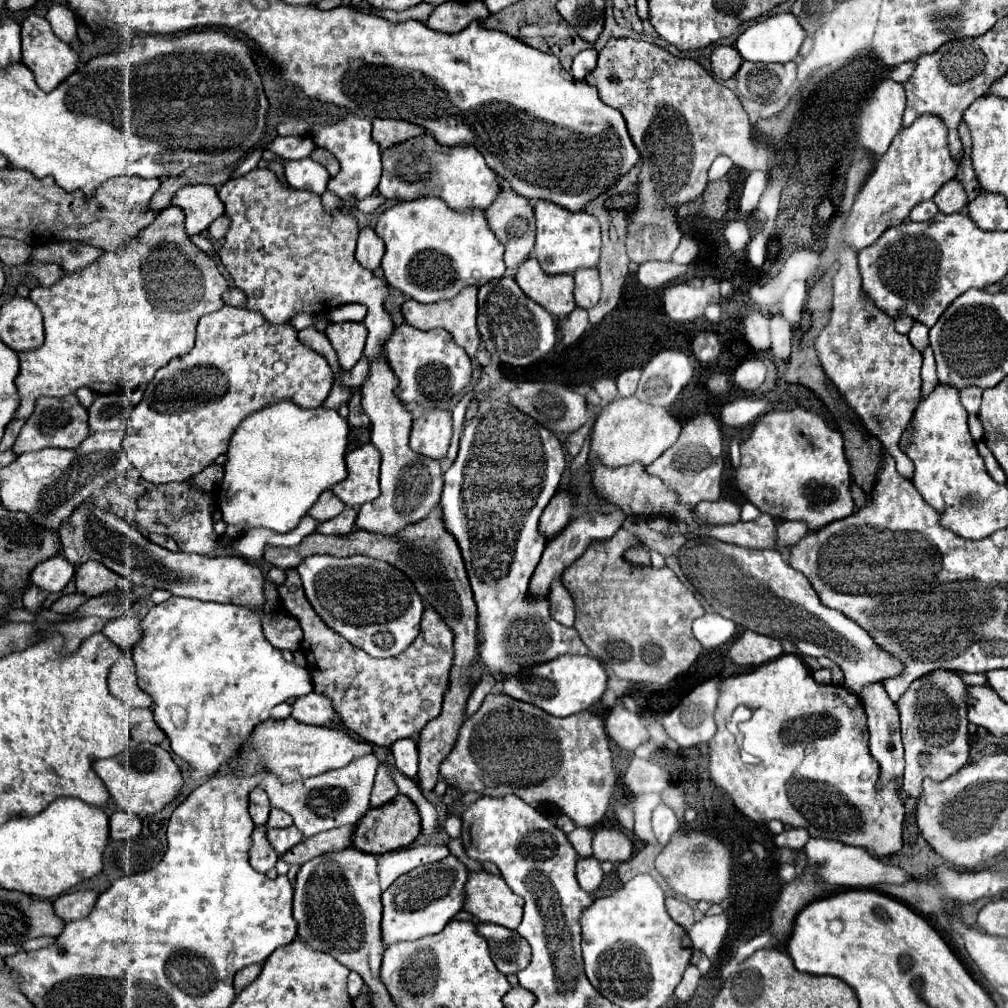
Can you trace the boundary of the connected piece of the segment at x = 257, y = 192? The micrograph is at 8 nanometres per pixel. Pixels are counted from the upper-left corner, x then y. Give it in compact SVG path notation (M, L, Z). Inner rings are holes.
M255 168L245 176L231 178L219 188L219 198L225 204L225 214L229 216L229 230L219 246L219 258L229 270L235 286L245 292L247 296L247 310L261 312L269 324L289 324L291 318L299 312L307 314L325 314L331 308L341 304L365 304L367 315L363 324L368 330L365 356L373 360L377 352L383 348L387 338L393 334L393 320L389 312L383 308L383 300L387 298L389 290L387 284L377 278L371 270L363 268L355 258L355 244L359 226L355 216L343 208L327 210L321 204L321 196L307 192L307 190L293 190L283 184L275 172Z

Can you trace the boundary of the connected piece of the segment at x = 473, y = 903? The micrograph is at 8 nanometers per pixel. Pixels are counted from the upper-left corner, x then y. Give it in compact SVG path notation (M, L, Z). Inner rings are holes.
M473 872L469 874L465 892L469 892L465 910L471 912L479 922L497 922L509 930L517 930L521 924L523 898L517 896L501 876Z

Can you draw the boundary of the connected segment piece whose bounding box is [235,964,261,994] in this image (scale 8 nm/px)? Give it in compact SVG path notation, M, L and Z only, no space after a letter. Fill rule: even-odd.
M259 964L247 966L247 968L243 968L241 972L237 972L237 976L235 976L235 992L239 994L245 986L249 986L249 984L259 976L259 972L261 972L261 966L259 966Z

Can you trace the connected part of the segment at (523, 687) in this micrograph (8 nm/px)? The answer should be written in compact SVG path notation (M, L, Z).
M591 654L559 656L557 660L545 662L537 668L531 668L529 672L523 672L517 680L503 680L501 690L503 690L503 694L507 694L515 700L535 704L541 710L563 718L563 716L571 716L571 714L589 710L595 702L599 702L607 690L607 680L609 680L609 674L607 674L605 666Z

